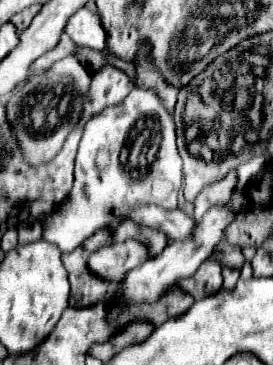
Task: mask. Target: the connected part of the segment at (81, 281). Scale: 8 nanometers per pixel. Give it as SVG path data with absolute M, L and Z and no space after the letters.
M82 246L80 250L72 250L72 254L62 254L62 262L70 278L70 306L94 306L100 298L104 298L104 294L108 294L110 284L104 282L104 278L96 278L88 270L86 252Z

